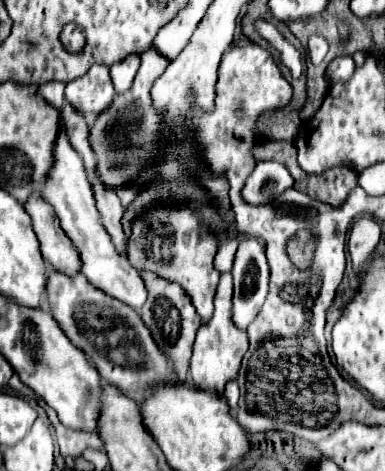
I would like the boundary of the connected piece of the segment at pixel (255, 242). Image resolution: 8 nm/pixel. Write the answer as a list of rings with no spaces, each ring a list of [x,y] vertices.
[[[242,238],[236,258],[234,258],[234,268],[232,268],[232,276],[234,276],[234,322],[236,326],[240,326],[242,330],[248,328],[248,324],[258,316],[266,296],[268,296],[268,280],[270,280],[270,266],[266,260],[266,246],[262,240],[258,238]]]

